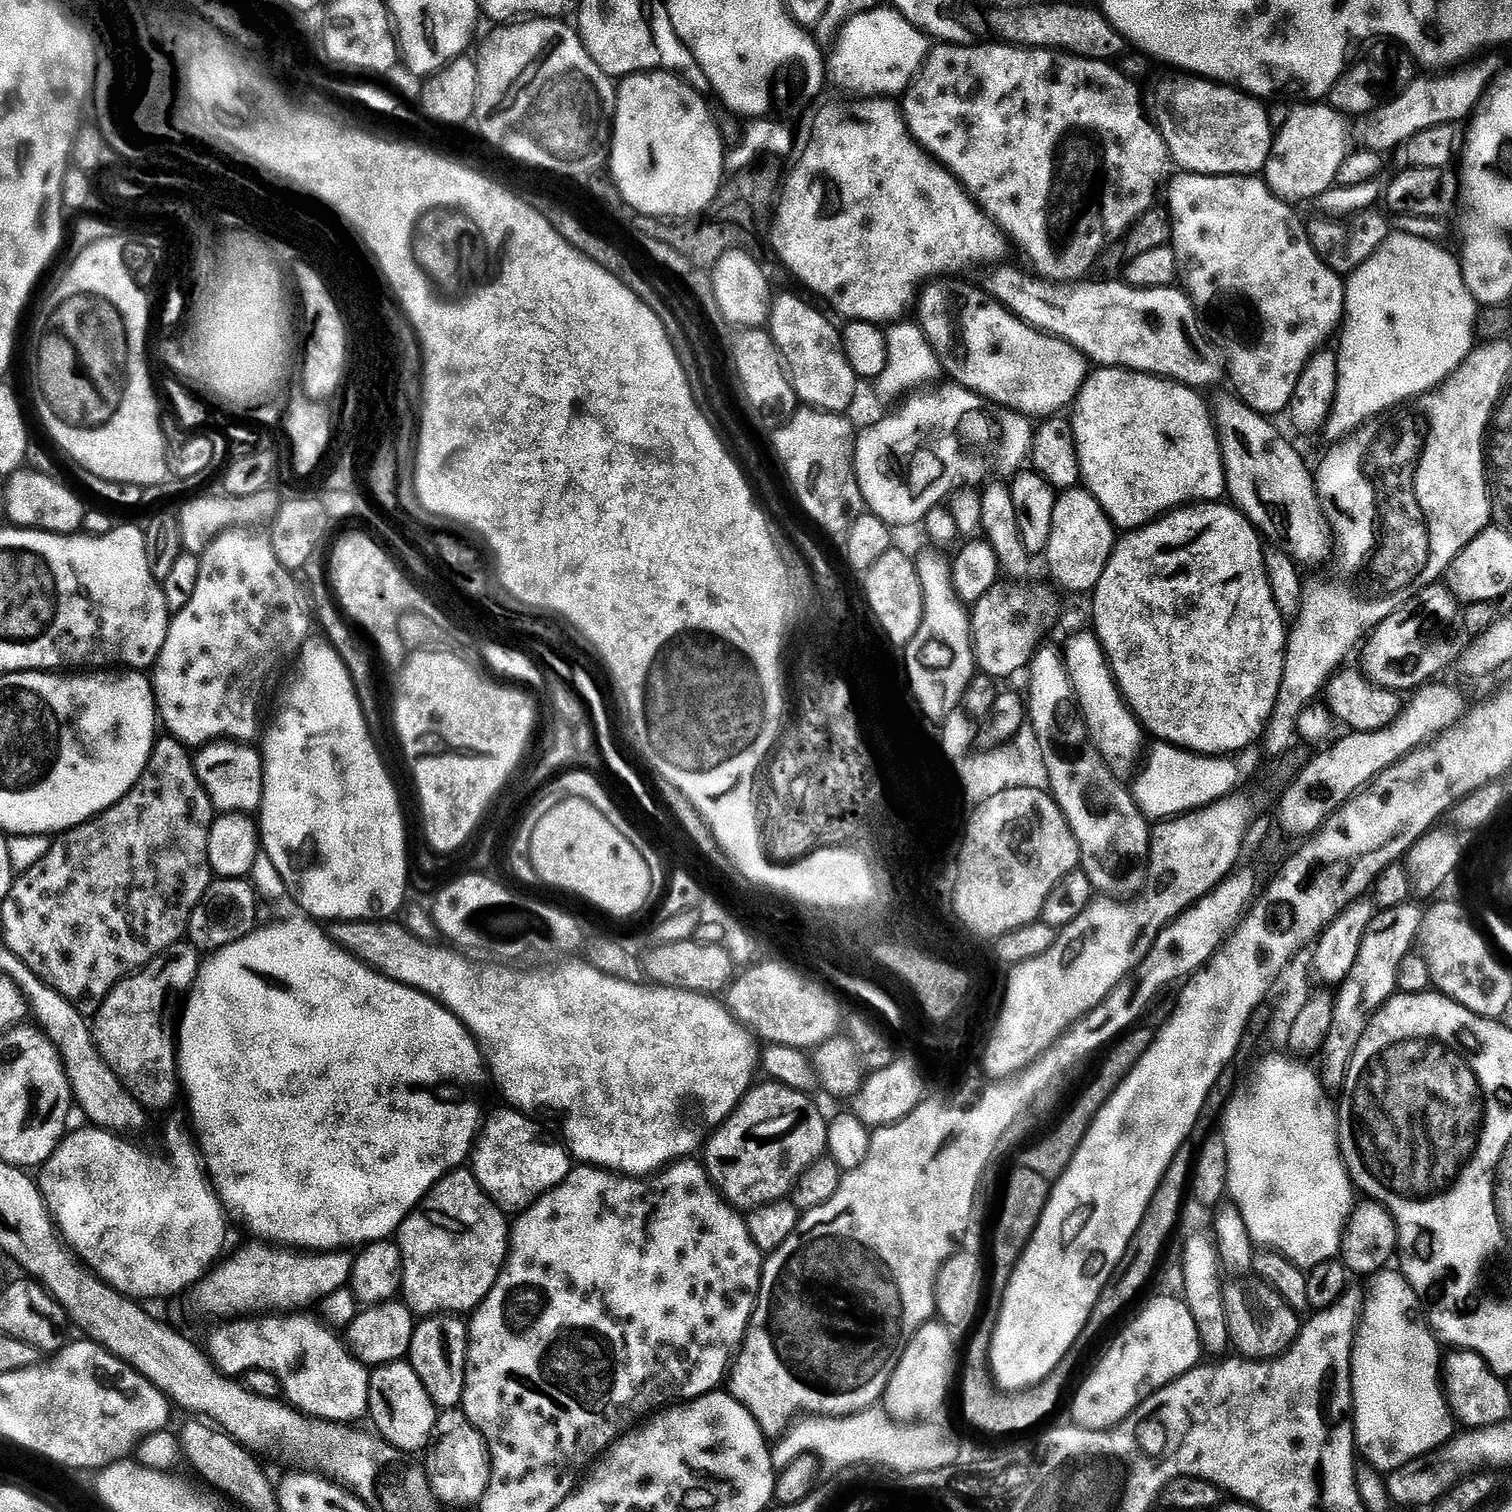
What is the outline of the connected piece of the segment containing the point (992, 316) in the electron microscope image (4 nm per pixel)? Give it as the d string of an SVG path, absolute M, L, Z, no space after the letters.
M1003 303L995 307L972 308L967 312L965 323L962 323L957 333L952 334L949 324L944 324L940 316L932 320L928 316L928 328L924 331L928 341L932 343L932 349L940 360L940 367L948 372L953 381L961 388L968 388L984 397L985 401L993 405L1006 408L1014 412L1022 412L1029 418L1052 418L1064 407L1075 405L1076 396L1082 390L1082 386L1088 381L1090 361L1067 340L1061 340L1031 324L1027 320L1021 320L1015 312L1009 310Z

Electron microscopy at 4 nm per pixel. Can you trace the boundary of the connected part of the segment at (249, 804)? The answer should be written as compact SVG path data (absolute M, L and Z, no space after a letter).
M209 742L195 753L196 773L217 813L252 814L264 801L264 762L252 748L240 742Z

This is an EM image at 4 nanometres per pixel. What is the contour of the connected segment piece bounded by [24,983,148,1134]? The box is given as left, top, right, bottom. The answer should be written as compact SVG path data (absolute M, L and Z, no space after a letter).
M46 983L40 992L27 992L29 1009L35 1023L59 1050L64 1071L72 1088L73 1099L84 1110L93 1127L104 1128L117 1134L126 1130L138 1130L146 1122L147 1111L138 1099L120 1081L112 1067L100 1055L91 1030L81 1012L65 995L58 993Z

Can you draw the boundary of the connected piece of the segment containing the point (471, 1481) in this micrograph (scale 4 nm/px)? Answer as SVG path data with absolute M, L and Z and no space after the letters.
M449 1408L437 1415L427 1456L426 1473L432 1496L436 1495L442 1503L453 1504L456 1508L479 1505L492 1477L492 1455L474 1422L470 1422L460 1408Z

